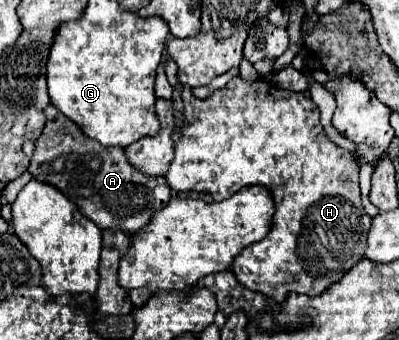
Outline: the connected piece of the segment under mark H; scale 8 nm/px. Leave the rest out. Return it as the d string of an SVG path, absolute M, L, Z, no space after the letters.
M235 75L209 99L197 99L189 87L183 87L181 97L185 103L183 139L175 143L175 159L165 173L169 187L175 191L209 193L215 201L223 201L241 187L265 185L275 199L277 211L269 235L263 241L245 247L233 263L233 273L239 283L251 291L269 295L275 301L283 301L287 293L319 295L363 259L365 239L373 217L365 213L361 203L359 163L353 159L351 151L337 147L325 135L319 109L311 101L309 91L295 93L279 89L263 79L247 83L241 75Z

